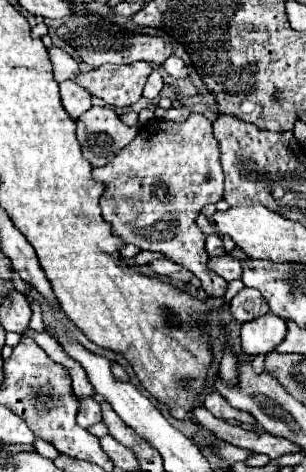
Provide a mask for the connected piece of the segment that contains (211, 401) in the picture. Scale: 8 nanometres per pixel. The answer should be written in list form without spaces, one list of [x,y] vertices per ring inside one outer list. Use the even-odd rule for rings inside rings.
[[[217,391],[209,393],[205,397],[205,403],[203,403],[205,409],[209,409],[215,417],[219,419],[225,419],[225,421],[239,421],[239,423],[245,423],[245,425],[255,425],[255,417],[251,417],[251,413],[247,411],[237,411],[233,409],[225,397],[221,397]]]

